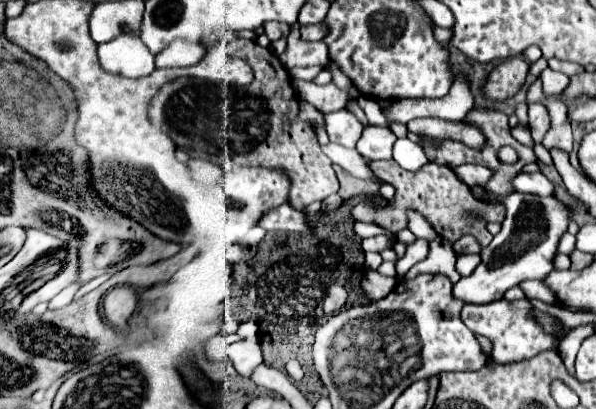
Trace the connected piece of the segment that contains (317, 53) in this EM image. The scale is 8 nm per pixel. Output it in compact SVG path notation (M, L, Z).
M298 22L291 26L291 31L287 35L287 51L283 55L279 55L281 63L287 69L293 69L293 67L309 67L309 65L327 67L327 63L329 63L327 45L323 41L317 41L317 43L301 41L299 28L300 24Z

